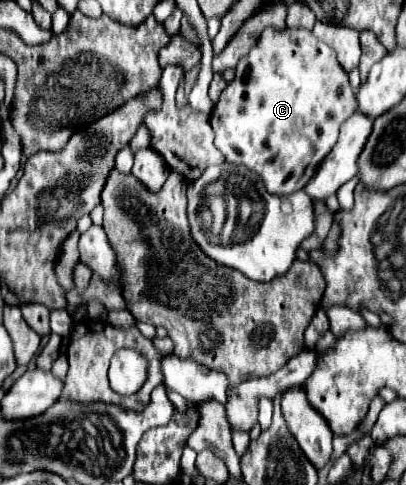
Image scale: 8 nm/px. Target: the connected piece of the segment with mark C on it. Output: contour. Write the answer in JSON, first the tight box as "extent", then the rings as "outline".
{"extent":[210,29,354,195],"outline":[[[266,29],[258,45],[238,61],[236,77],[226,85],[218,103],[210,113],[216,133],[216,147],[228,163],[246,165],[256,171],[270,193],[286,195],[304,189],[322,159],[330,153],[338,139],[340,125],[354,113],[354,93],[346,71],[338,65],[334,49],[318,41],[306,29]]]}

